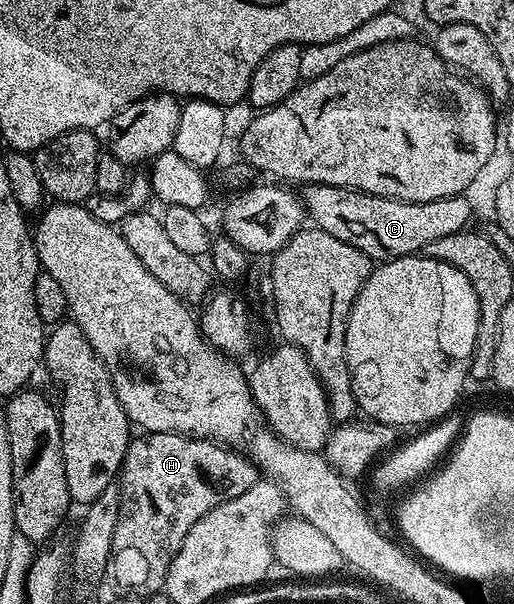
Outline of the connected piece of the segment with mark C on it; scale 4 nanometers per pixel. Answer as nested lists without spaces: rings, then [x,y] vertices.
[[[306,184],[301,187],[300,197],[305,217],[309,221],[311,218],[314,221],[311,223],[317,229],[328,232],[328,236],[336,236],[336,240],[344,240],[344,244],[352,244],[352,248],[360,248],[360,252],[378,264],[425,251],[432,240],[440,240],[440,236],[452,236],[457,230],[463,229],[470,218],[470,206],[462,196],[431,202],[402,202],[399,198],[381,198],[375,194],[364,194],[361,190],[347,190],[344,186]]]

